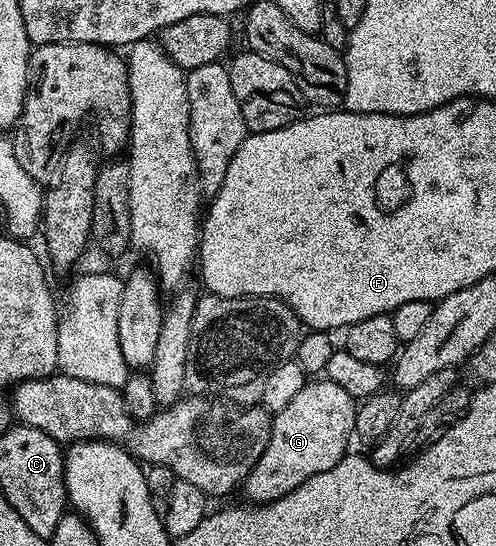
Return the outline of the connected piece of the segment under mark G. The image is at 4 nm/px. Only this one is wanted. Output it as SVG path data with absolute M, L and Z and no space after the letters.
M324 378L310 379L303 390L299 390L299 394L295 394L295 398L291 398L291 402L287 402L287 406L283 406L283 410L272 417L267 450L263 450L259 462L255 462L243 485L243 492L253 499L250 501L254 505L270 504L307 482L307 478L315 478L315 474L323 474L323 470L331 470L331 466L346 459L345 451L349 448L349 439L352 441L355 436L353 427L357 406L358 401L347 394L343 386L335 386L335 382Z

